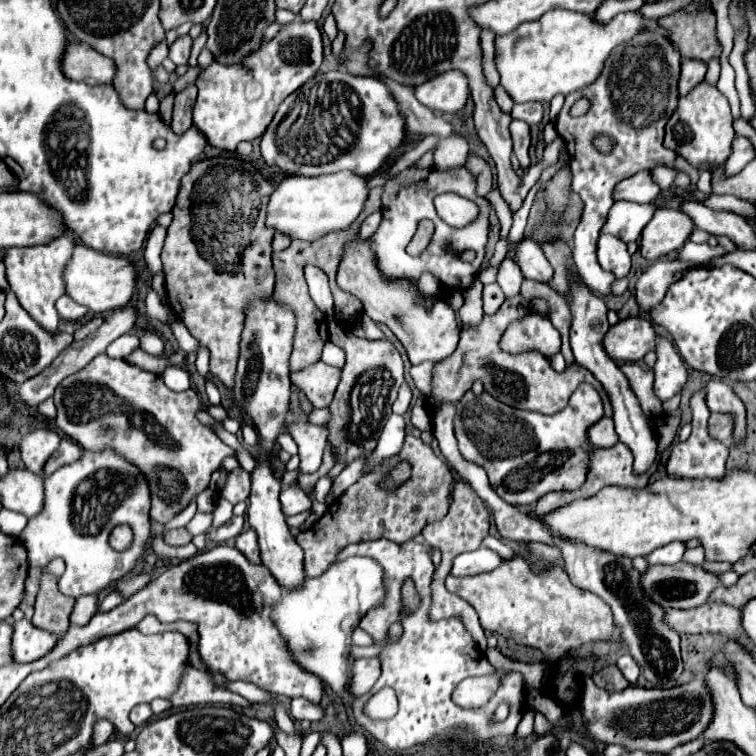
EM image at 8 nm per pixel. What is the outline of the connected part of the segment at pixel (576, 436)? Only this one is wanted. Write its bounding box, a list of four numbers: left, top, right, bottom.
[455,384,603,506]

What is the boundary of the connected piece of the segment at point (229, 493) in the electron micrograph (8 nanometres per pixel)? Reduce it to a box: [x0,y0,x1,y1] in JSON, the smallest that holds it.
[219,468,251,504]

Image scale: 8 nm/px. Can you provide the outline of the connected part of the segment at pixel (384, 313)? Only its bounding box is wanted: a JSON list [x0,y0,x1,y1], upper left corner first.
[337,242,459,364]

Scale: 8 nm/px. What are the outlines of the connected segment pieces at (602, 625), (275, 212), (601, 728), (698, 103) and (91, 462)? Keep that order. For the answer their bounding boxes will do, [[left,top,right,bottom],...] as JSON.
[[447,556,617,662],[267,172,367,240],[581,672,713,754],[665,82,733,166],[17,448,151,596]]

